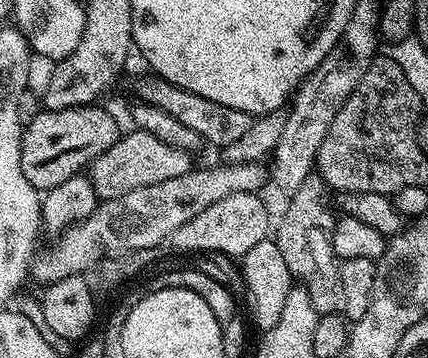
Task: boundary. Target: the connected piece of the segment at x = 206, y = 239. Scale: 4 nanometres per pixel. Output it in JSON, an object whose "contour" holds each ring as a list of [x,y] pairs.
{"contour":[[[233,192],[222,198],[222,202],[214,202],[214,206],[206,206],[206,210],[190,218],[170,238],[171,243],[188,252],[225,252],[228,256],[243,257],[250,246],[262,242],[269,235],[268,212],[260,198],[255,192]]]}

